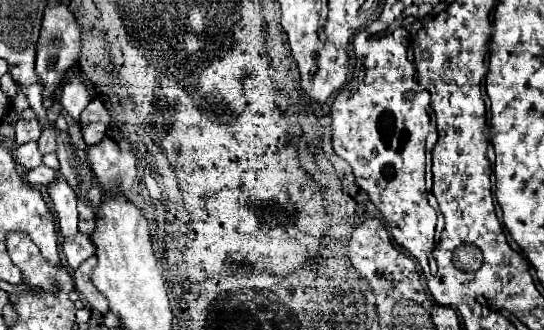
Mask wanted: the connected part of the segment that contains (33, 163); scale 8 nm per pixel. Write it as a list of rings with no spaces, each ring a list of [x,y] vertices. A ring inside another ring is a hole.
[[[30,141],[26,145],[16,147],[16,159],[24,169],[34,169],[42,163],[42,153],[38,151],[38,145]]]

